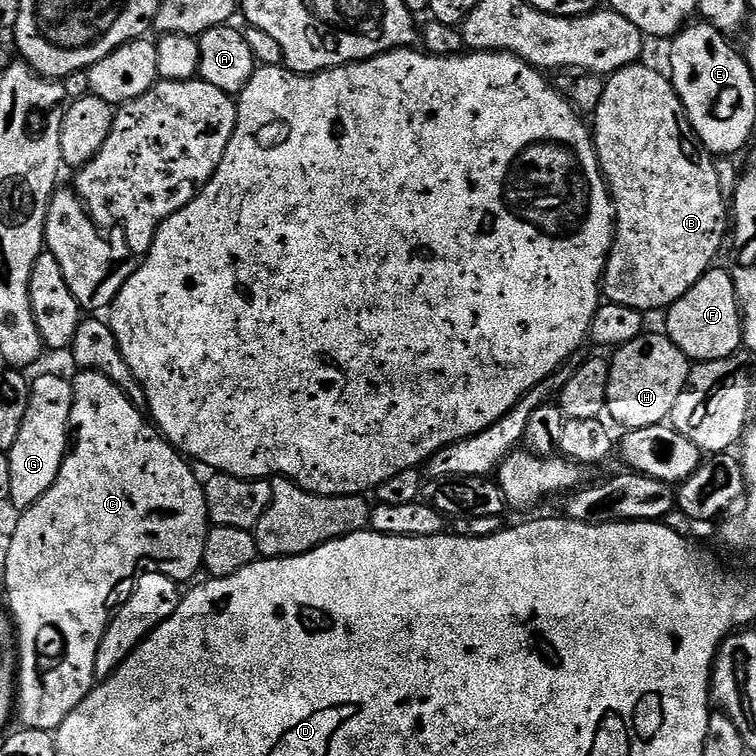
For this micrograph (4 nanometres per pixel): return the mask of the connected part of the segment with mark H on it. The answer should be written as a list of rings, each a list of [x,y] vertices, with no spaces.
[[[645,334],[634,338],[634,342],[615,349],[608,369],[607,415],[612,415],[613,425],[621,424],[621,429],[645,428],[665,423],[678,402],[678,394],[688,381],[690,361],[674,346],[667,335]]]

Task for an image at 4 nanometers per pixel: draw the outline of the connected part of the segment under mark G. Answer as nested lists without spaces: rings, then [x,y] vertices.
[[[48,372],[45,376],[40,376],[31,381],[31,392],[29,394],[29,409],[26,410],[25,421],[18,433],[18,440],[13,448],[8,451],[8,461],[10,462],[10,504],[16,510],[23,510],[34,506],[54,486],[58,478],[58,470],[62,466],[64,457],[68,455],[70,447],[70,429],[68,419],[72,413],[72,381],[66,375],[55,376]]]

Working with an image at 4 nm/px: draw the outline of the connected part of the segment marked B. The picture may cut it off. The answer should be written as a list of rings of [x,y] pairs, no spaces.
[[[644,62],[607,77],[594,119],[596,125],[590,128],[592,142],[616,211],[616,234],[604,267],[603,299],[645,314],[655,308],[667,310],[717,263],[716,255],[726,244],[730,208],[722,200],[715,159],[692,129],[671,79],[656,68],[647,68]]]

